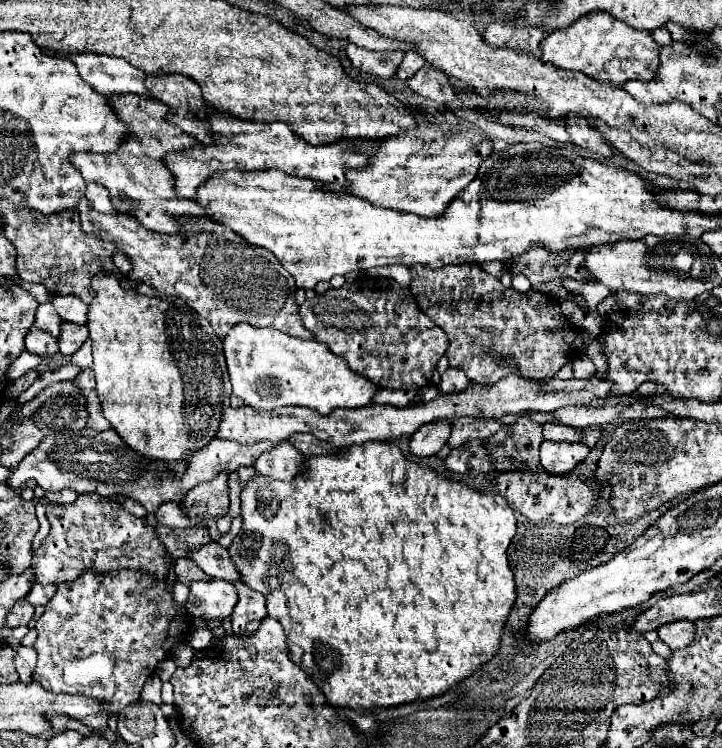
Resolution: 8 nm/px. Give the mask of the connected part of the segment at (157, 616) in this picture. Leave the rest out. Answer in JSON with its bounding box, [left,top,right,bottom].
[32,573,190,715]

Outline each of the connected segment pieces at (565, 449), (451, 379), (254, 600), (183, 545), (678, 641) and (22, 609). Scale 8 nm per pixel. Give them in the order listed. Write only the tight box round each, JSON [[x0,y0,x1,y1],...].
[[540,441,590,475],[436,367,470,393],[232,581,266,635],[156,525,210,559],[656,621,694,651],[4,599,34,629]]

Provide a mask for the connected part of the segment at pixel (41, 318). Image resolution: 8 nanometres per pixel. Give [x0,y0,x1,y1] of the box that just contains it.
[36,303,62,337]

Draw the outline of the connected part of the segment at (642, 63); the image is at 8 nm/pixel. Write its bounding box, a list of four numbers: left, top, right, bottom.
[540,13,660,87]

